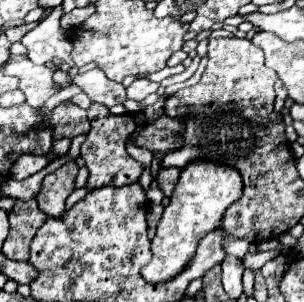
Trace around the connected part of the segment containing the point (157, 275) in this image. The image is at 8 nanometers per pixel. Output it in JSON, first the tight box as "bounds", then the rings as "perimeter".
{"bounds":[141,160,243,282],"perimeter":[[[195,160],[181,170],[179,182],[171,194],[171,202],[165,208],[159,224],[157,234],[151,240],[151,262],[141,268],[141,276],[151,282],[165,282],[177,276],[195,256],[195,248],[199,240],[215,230],[221,224],[225,210],[241,198],[243,180],[241,174],[231,166],[219,166],[205,160]]]}

